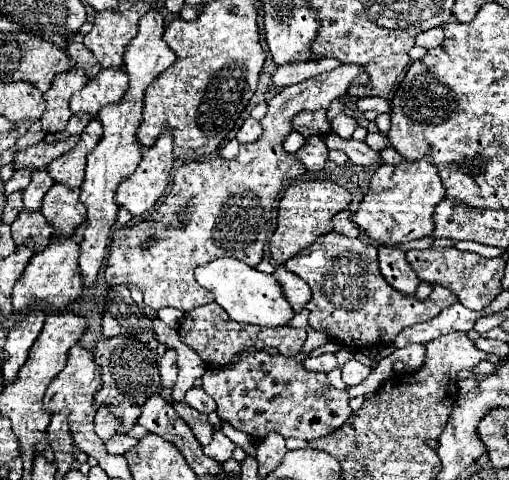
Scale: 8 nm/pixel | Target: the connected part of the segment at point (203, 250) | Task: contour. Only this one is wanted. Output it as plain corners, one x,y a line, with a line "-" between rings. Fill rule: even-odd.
340,65
308,81
284,87
282,93
274,95
268,103
268,115
260,121
264,133
258,141
240,145
236,159
224,161
212,155
180,165
168,193
150,211
150,217
114,231
106,283
138,285
144,293
144,303
154,311
174,307
188,313
194,307
214,301
214,295
196,283
196,267
218,257
236,257
256,267
264,255
264,241
272,223
272,205
278,193
290,179
306,173
306,167
282,147
284,139
294,131
292,117
302,109
328,109
332,99
344,95
352,79
360,73
362,67

